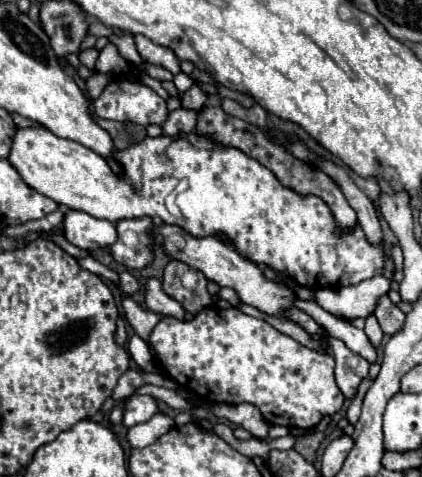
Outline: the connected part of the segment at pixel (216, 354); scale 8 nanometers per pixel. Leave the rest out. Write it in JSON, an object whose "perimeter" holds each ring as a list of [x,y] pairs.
{"perimeter":[[[208,306],[192,320],[164,316],[150,334],[160,366],[180,388],[196,398],[222,404],[258,406],[268,424],[312,428],[324,414],[336,414],[344,396],[334,378],[334,358],[318,354],[286,334],[278,334],[266,320],[242,314],[238,308]]]}

